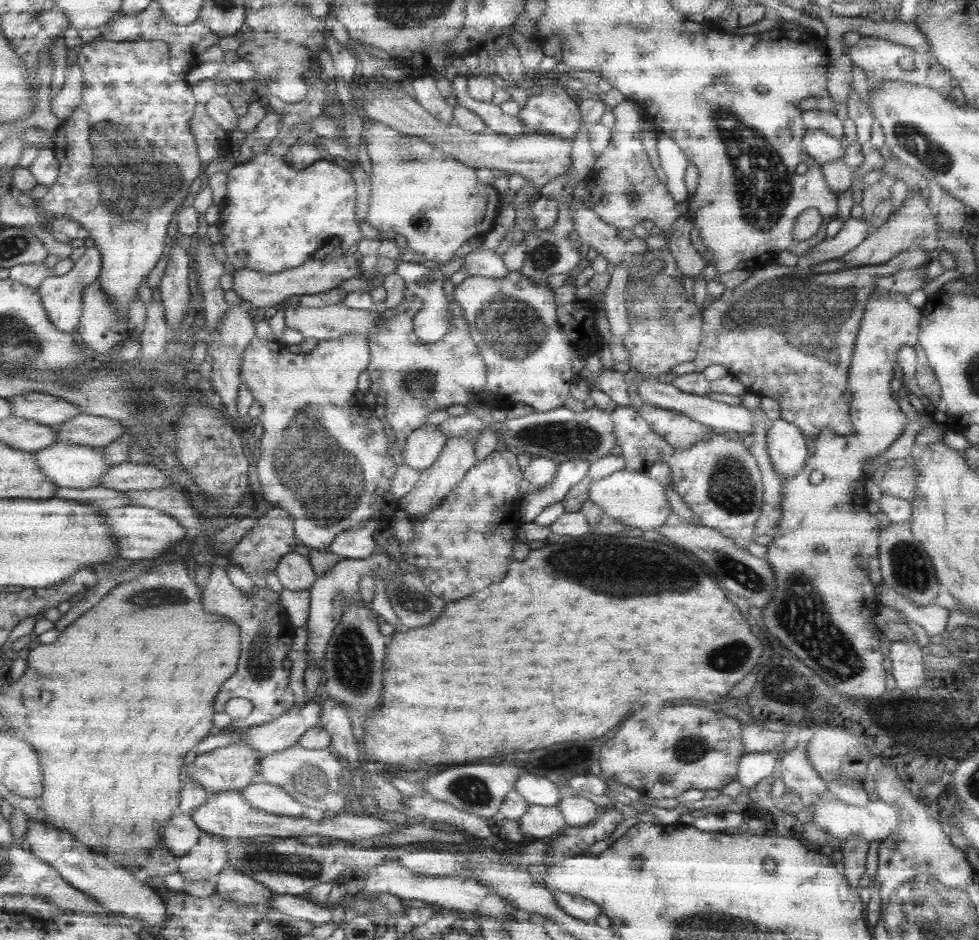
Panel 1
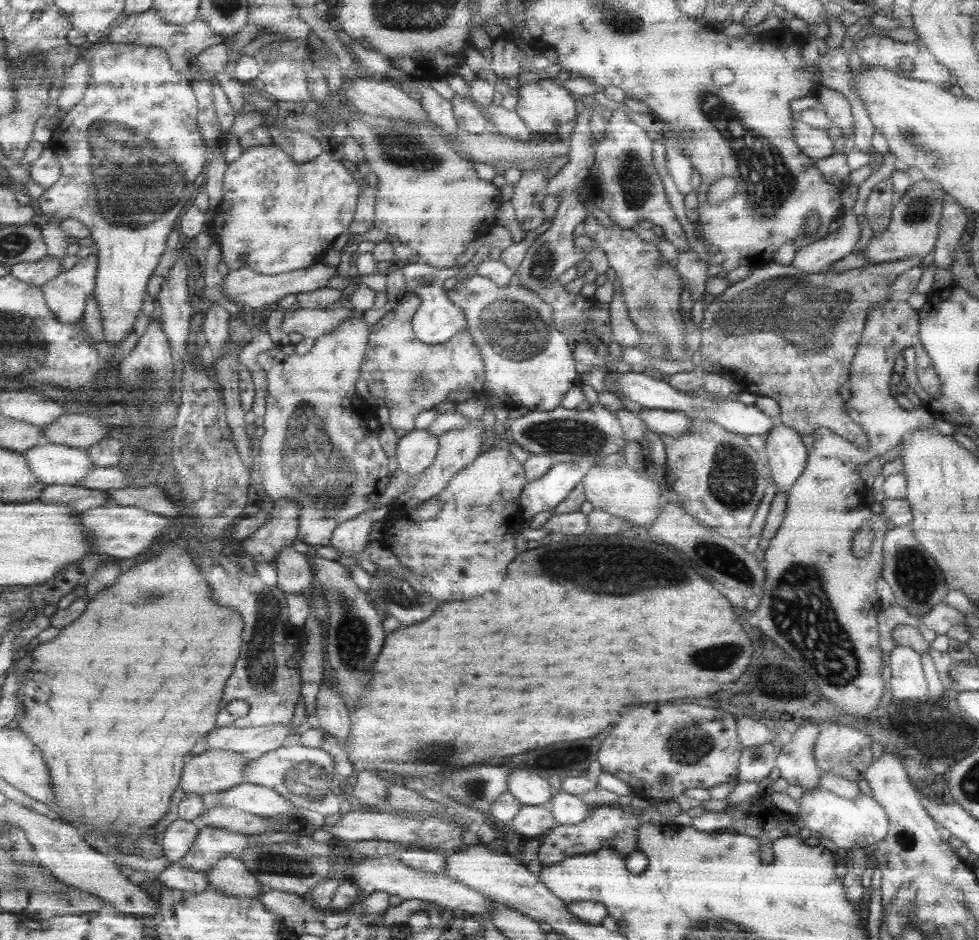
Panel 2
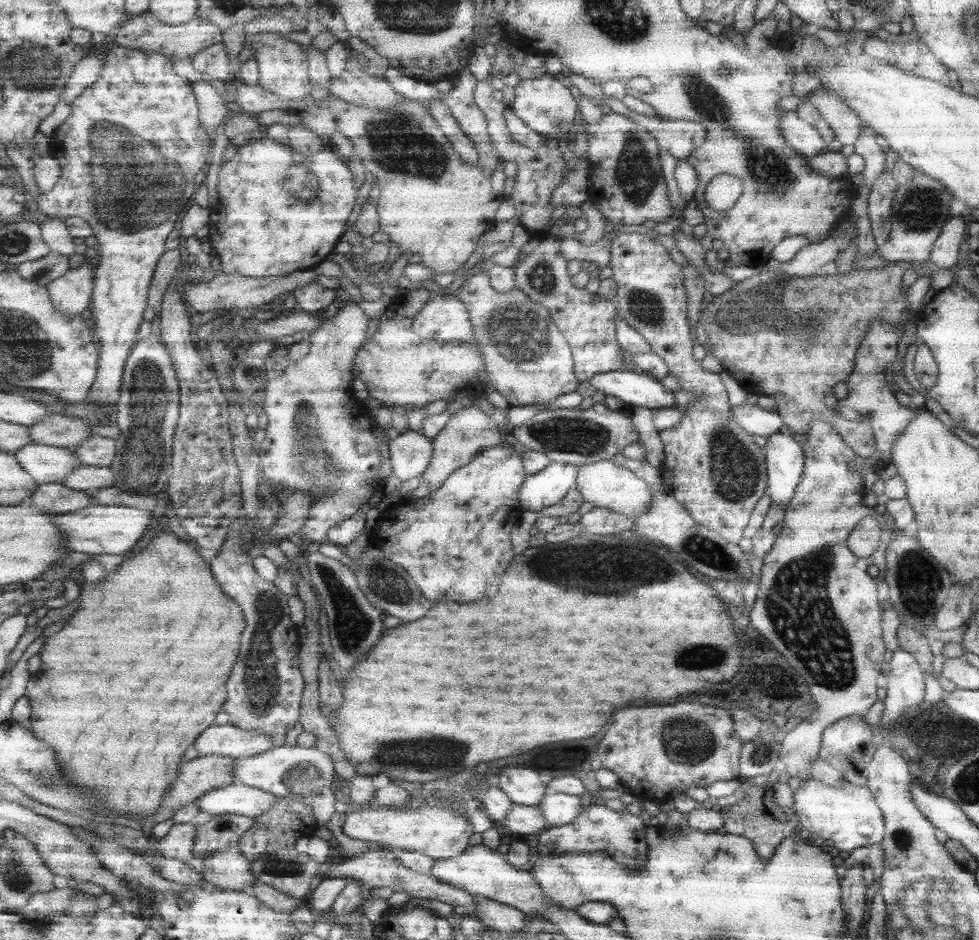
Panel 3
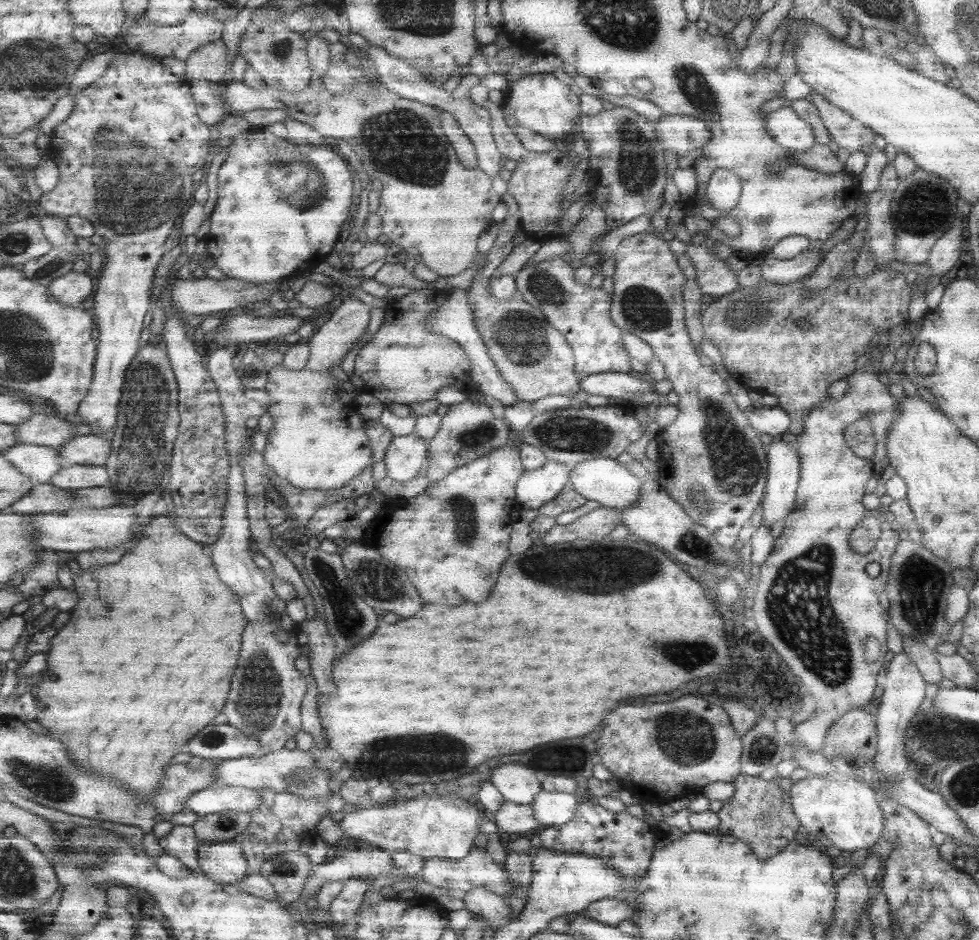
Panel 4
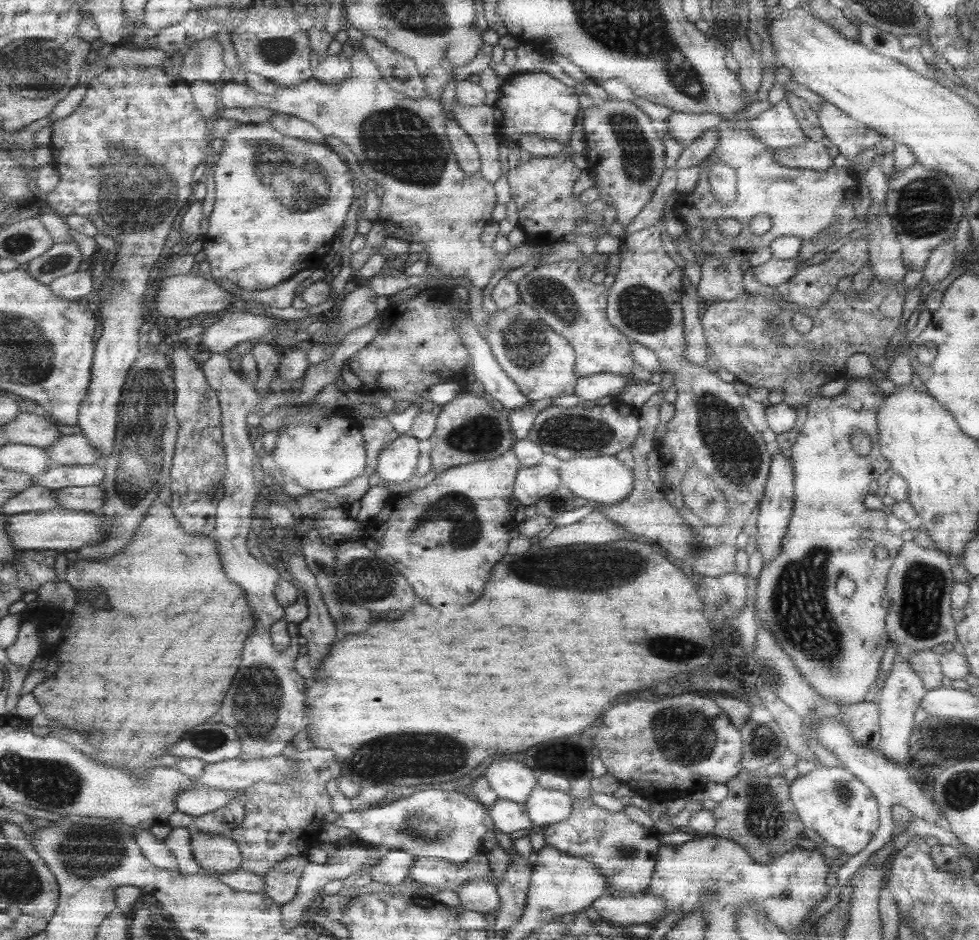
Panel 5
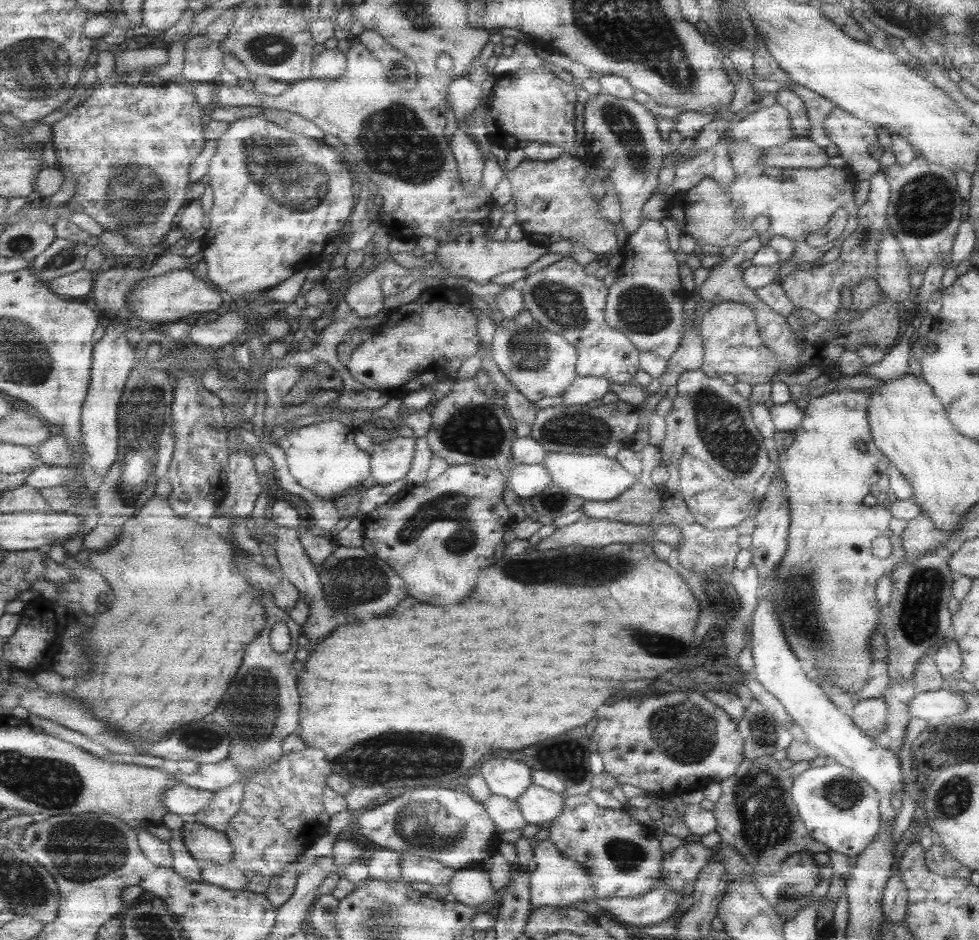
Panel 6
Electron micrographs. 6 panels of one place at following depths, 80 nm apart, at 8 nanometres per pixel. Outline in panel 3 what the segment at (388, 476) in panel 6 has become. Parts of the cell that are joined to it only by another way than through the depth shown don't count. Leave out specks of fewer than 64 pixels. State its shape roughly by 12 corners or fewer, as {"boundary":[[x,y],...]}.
{"boundary":[[419,431],[393,434],[393,475],[422,476],[434,455],[432,438]]}

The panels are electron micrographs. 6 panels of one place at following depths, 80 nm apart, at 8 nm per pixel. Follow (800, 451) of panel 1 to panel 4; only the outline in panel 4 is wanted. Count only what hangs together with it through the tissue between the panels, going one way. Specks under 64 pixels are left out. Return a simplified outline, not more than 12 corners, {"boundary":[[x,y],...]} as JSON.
{"boundary":[[774,438],[766,449],[762,524],[793,506],[799,459],[792,444]]}

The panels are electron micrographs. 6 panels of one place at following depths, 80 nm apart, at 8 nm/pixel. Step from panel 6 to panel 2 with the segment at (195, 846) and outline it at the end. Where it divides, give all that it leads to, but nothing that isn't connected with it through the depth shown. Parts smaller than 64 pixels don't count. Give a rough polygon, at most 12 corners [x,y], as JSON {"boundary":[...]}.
{"boundary":[[225,857],[210,872],[213,888],[259,898],[263,885],[239,857]]}

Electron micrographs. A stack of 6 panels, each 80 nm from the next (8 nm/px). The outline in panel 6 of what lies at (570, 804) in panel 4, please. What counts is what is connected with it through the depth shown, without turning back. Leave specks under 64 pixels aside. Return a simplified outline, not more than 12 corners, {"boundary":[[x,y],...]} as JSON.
{"boundary":[[531,784],[515,802],[525,822],[550,823],[564,797]]}

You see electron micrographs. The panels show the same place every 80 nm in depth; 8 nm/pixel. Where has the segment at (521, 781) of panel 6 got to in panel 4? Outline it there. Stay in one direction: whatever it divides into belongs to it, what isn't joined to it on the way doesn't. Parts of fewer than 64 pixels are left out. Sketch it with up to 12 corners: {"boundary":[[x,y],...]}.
{"boundary":[[503,764],[487,779],[507,802],[529,805],[542,790],[533,770]]}

